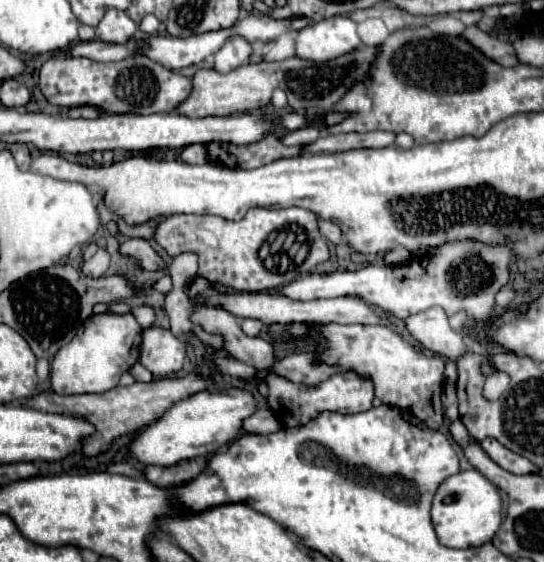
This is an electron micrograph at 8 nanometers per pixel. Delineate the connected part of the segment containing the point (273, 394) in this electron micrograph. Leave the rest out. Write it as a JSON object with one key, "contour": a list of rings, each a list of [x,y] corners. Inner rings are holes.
{"contour":[[[355,372],[333,374],[331,378],[327,378],[325,382],[317,384],[317,386],[293,384],[293,382],[287,382],[285,378],[269,376],[267,386],[269,386],[267,402],[269,402],[271,410],[277,414],[277,418],[283,422],[283,426],[307,424],[309,420],[317,418],[325,410],[339,412],[339,414],[357,414],[357,412],[369,410],[371,402],[373,402],[373,384],[369,380],[363,380]]]}

